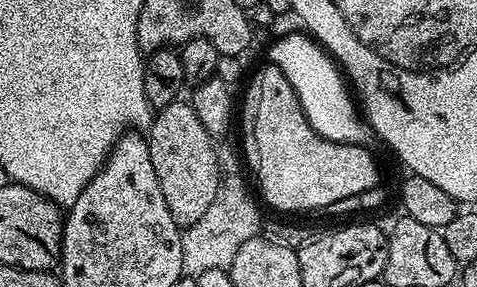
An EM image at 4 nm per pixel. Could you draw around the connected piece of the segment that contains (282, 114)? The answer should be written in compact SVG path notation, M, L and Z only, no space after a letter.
M265 63L260 69L260 74L256 77L256 106L252 109L252 145L256 148L256 173L260 176L260 189L264 192L265 199L274 208L281 209L284 213L300 213L303 209L320 209L320 211L324 211L327 210L330 203L338 203L338 199L350 199L350 195L362 195L362 191L370 191L381 184L380 169L376 166L375 159L372 158L371 152L373 150L363 145L331 141L323 137L318 130L313 129L312 124L308 122L308 117L304 113L304 108L298 99L298 95L290 83L290 79L286 79L286 75L282 75L280 68L271 63Z

